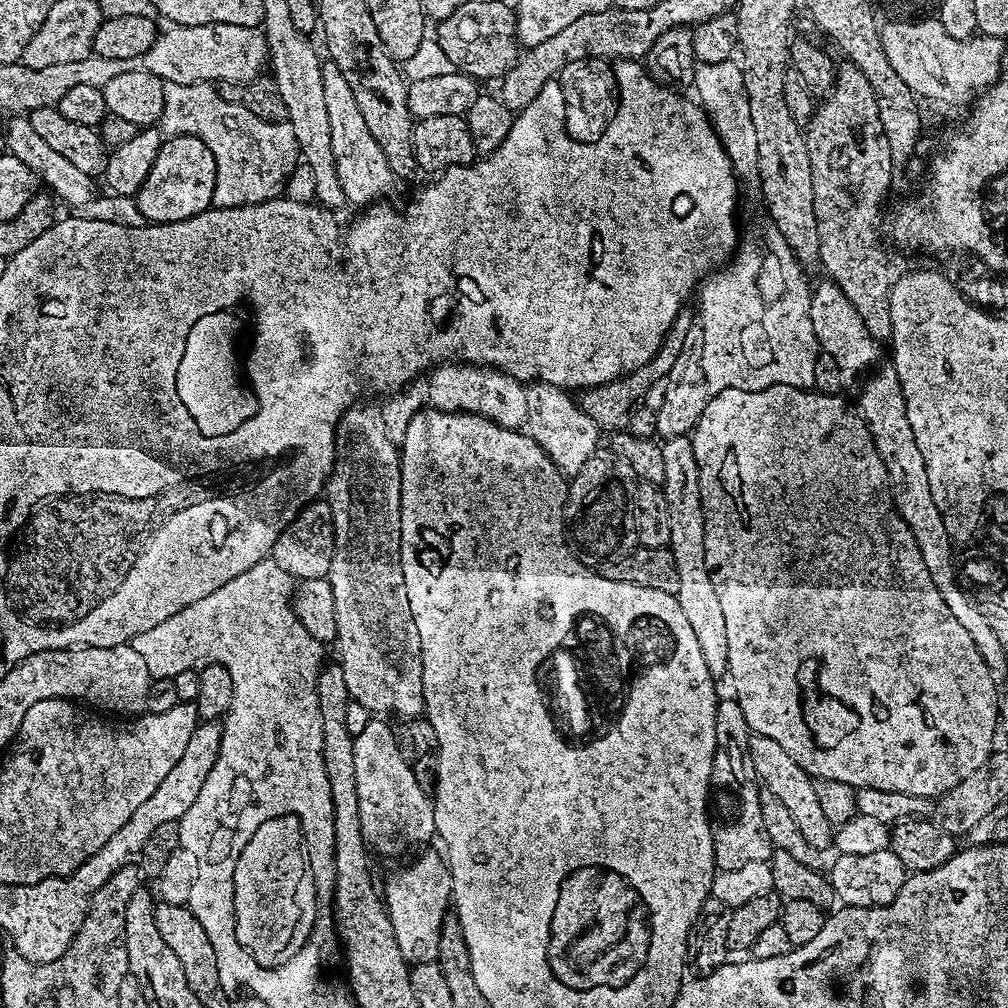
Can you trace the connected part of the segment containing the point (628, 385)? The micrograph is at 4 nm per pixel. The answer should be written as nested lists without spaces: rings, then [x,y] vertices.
[[[686,316],[677,317],[670,330],[664,335],[663,344],[654,358],[646,362],[644,366],[635,368],[634,371],[628,372],[625,376],[619,376],[618,379],[606,381],[598,387],[592,387],[579,393],[580,409],[593,420],[601,433],[613,434],[627,429],[630,414],[634,414],[634,410],[643,405],[644,399],[647,398],[647,392],[652,387],[659,385],[667,377],[670,366],[674,366],[678,354],[688,342],[689,330],[690,322]]]

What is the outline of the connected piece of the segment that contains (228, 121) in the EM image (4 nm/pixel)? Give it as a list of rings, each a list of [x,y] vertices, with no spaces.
[[[211,83],[202,84],[170,84],[164,85],[164,105],[158,121],[159,127],[164,127],[163,135],[169,136],[197,136],[210,146],[210,154],[214,154],[216,167],[216,185],[214,186],[213,208],[237,208],[247,204],[263,204],[266,200],[277,199],[288,180],[288,175],[298,164],[297,144],[291,126],[282,124],[268,124],[262,118],[250,114],[241,104],[226,102],[217,94]]]

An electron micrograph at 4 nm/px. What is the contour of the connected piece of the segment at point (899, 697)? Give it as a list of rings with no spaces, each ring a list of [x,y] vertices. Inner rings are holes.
[[[781,384],[757,392],[727,388],[709,399],[691,433],[704,511],[704,564],[712,578],[728,647],[726,676],[732,679],[732,692],[747,731],[773,740],[805,776],[817,781],[833,780],[833,785],[849,790],[873,788],[876,792],[897,792],[900,796],[943,797],[989,763],[992,739],[998,736],[998,688],[988,678],[987,667],[974,651],[973,641],[950,619],[943,599],[936,594],[927,596],[934,583],[926,570],[916,566],[911,572],[900,564],[864,461],[864,448],[871,447],[868,429],[859,415],[844,405],[842,397]]]

